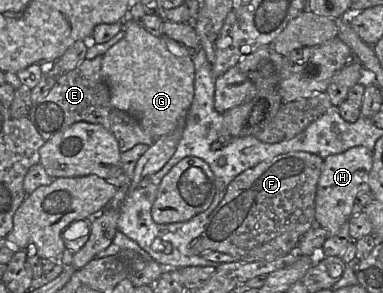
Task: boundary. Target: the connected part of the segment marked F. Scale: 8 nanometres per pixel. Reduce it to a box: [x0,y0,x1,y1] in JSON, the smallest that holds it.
[190,151,324,262]

